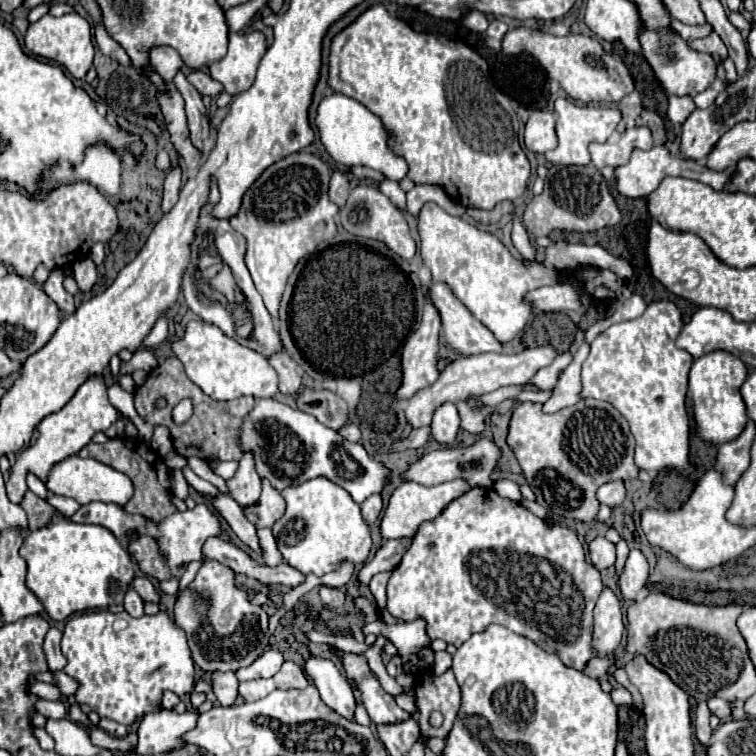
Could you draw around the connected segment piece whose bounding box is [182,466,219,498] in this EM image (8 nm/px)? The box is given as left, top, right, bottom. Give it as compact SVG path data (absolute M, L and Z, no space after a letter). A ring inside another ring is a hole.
M186 466L184 470L184 478L188 480L188 484L194 488L194 490L198 490L198 492L208 492L208 494L212 494L212 496L216 496L218 498L219 491L214 484L210 484L210 482L206 482L204 478L200 478L200 476L196 476L192 470L190 470L190 466Z

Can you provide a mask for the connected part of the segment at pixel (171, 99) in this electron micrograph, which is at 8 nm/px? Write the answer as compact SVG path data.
M166 88L156 94L158 106L162 110L162 116L166 120L166 128L170 132L170 142L174 144L176 152L184 158L186 166L190 170L196 170L200 166L200 152L192 146L186 126L186 112L184 112L184 98L176 88Z

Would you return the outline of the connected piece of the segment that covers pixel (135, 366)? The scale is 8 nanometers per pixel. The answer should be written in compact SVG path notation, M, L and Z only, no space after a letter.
M140 348L138 352L134 352L134 356L132 356L130 362L122 362L122 374L124 372L134 372L134 370L146 370L146 372L150 372L156 366L158 366L158 362L156 362L154 352L148 350L148 348Z

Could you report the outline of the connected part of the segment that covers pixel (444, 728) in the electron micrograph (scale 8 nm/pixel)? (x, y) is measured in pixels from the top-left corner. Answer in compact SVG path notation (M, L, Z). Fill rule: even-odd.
M432 670L420 672L416 684L416 696L418 696L418 710L420 710L420 730L428 738L438 736L444 740L446 732L450 732L450 724L454 722L460 704L460 692L452 670L446 670L442 676L432 674ZM434 710L444 716L444 722L438 728L428 724L428 716Z

